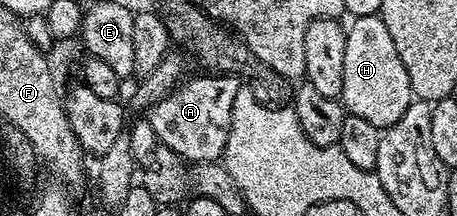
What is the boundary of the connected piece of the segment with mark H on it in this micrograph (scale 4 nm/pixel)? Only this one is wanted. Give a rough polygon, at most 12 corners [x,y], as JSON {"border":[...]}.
{"border":[[381,16],[355,17],[340,100],[381,131],[415,100]]}

